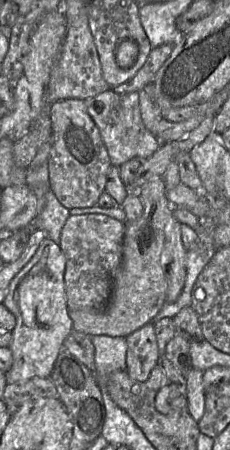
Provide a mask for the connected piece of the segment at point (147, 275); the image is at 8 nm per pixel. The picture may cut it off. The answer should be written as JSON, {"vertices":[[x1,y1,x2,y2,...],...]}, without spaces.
{"vertices":[[155,177,136,192,143,203,142,216,126,224,122,262,113,282,107,307,102,311,69,311,75,331,89,336,108,335,127,337,154,319,167,302,167,281,161,266,161,253,165,243,165,225,173,217,173,205,166,197,163,177]]}

